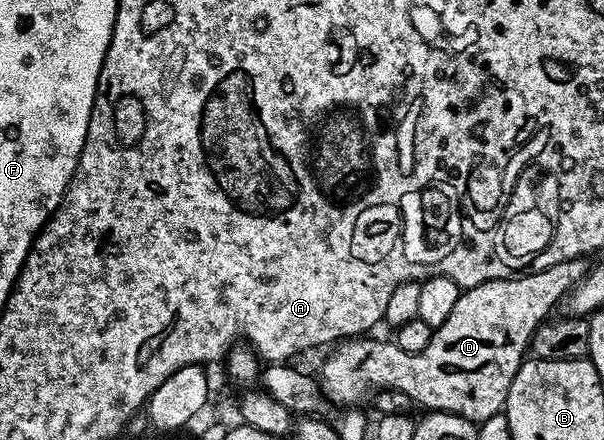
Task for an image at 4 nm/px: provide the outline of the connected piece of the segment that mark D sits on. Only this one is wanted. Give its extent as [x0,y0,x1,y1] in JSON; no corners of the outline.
[320,258,588,422]

